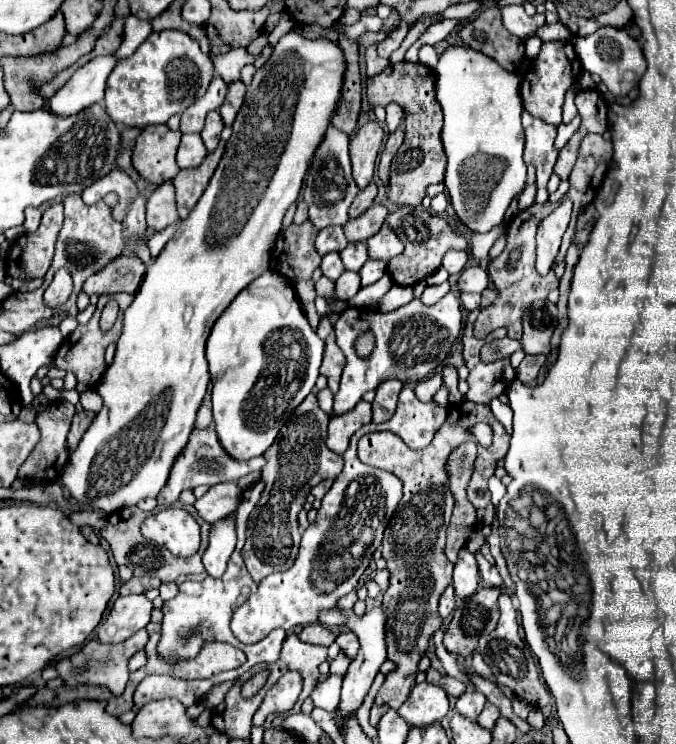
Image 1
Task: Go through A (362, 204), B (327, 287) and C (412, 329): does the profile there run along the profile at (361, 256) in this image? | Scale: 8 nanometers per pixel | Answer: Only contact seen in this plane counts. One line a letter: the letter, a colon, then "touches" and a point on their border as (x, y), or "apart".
A: apart
B: apart
C: apart

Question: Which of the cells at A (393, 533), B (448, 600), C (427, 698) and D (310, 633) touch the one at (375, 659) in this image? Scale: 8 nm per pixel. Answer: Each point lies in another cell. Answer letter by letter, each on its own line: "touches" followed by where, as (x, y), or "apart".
A: touches (386, 629)
B: apart
C: apart
D: touches (327, 627)

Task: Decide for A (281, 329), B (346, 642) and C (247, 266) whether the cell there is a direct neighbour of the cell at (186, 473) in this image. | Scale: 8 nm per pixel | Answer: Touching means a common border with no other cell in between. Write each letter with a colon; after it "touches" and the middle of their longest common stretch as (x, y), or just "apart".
A: touches (227, 451)
B: apart
C: touches (173, 462)

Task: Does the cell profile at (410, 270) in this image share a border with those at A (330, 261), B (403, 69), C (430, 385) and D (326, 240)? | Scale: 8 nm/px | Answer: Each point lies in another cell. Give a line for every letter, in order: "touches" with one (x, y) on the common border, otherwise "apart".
A: apart
B: touches (409, 205)
C: apart
D: apart

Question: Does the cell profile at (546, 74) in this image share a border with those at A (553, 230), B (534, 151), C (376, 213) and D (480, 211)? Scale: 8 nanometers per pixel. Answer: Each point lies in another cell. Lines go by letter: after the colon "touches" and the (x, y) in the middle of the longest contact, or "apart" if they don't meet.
A: apart
B: touches (539, 118)
C: apart
D: touches (520, 93)

